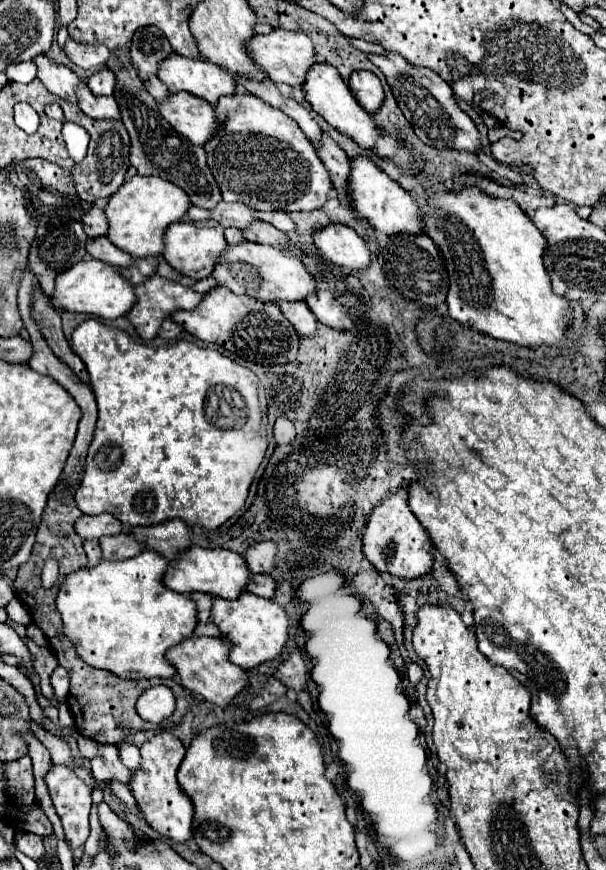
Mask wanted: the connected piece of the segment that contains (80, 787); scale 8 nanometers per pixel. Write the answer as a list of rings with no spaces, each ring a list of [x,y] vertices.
[[[51,765],[45,775],[45,785],[61,817],[65,837],[71,849],[77,849],[89,837],[91,787],[65,765]]]

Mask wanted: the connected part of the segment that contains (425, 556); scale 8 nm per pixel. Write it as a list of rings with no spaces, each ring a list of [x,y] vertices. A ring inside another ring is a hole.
[[[403,483],[391,497],[383,499],[371,513],[363,533],[363,553],[379,573],[389,573],[401,579],[415,579],[433,567],[433,541],[409,509],[409,483]]]

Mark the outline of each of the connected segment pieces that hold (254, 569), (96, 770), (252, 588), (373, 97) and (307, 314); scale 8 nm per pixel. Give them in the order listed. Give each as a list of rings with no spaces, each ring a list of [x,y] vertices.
[[[261,541],[245,553],[249,571],[251,573],[271,573],[275,569],[275,557],[277,557],[277,543],[273,541]]]
[[[101,745],[101,755],[91,761],[93,777],[97,783],[101,781],[119,781],[123,785],[129,785],[131,771],[121,763],[117,747]]]
[[[253,575],[247,587],[249,593],[263,597],[263,599],[273,599],[275,589],[277,589],[277,581],[271,575]]]
[[[355,71],[355,73],[351,73],[349,89],[357,97],[359,105],[369,113],[377,111],[381,107],[381,103],[385,101],[385,91],[381,87],[381,81],[371,71],[361,71],[361,73]]]
[[[295,301],[295,303],[279,303],[279,309],[283,311],[283,315],[293,323],[295,331],[303,337],[309,337],[317,331],[317,319],[315,315],[309,311],[305,301]]]

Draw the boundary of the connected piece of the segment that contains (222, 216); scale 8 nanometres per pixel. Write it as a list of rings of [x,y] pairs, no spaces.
[[[221,201],[217,207],[211,209],[211,215],[219,225],[237,227],[237,229],[249,227],[249,223],[259,221],[259,217],[255,213],[257,211],[245,203],[225,203],[225,201]]]

